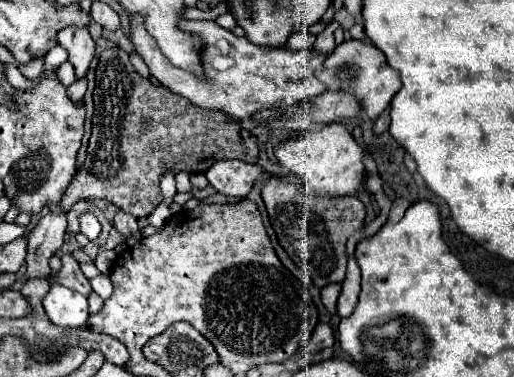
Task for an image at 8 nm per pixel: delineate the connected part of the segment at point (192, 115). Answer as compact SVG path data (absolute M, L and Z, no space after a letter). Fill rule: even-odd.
M119 47L105 49L99 55L95 75L97 75L95 77L95 95L93 95L95 115L93 115L93 133L91 133L89 147L87 147L87 155L91 155L91 157L85 159L85 163L81 165L81 171L77 171L73 175L71 183L63 191L63 197L59 201L59 207L63 209L63 213L51 211L43 219L39 219L35 229L29 233L27 277L33 277L33 275L47 277L51 273L47 261L63 245L63 235L65 235L65 227L67 227L65 213L71 209L71 205L75 205L81 199L107 199L107 201L119 205L125 213L131 213L133 217L139 219L139 217L147 217L163 201L163 195L159 191L159 177L165 171L171 171L171 173L177 173L177 171L199 173L201 171L201 173L205 173L215 161L221 161L221 159L241 159L247 163L257 163L257 151L259 151L257 141L253 137L247 137L245 141L241 141L237 123L227 123L227 129L225 129L225 113L223 111L201 109L197 105L189 103L189 99L169 91L167 87L157 87L149 79L143 79L135 71L129 55L123 49L119 49ZM143 117L151 119L151 131L143 129ZM105 119L107 119L107 123L111 123L111 129L117 129L115 151L113 151L113 147L109 149L109 143L107 143L107 151L105 151Z

